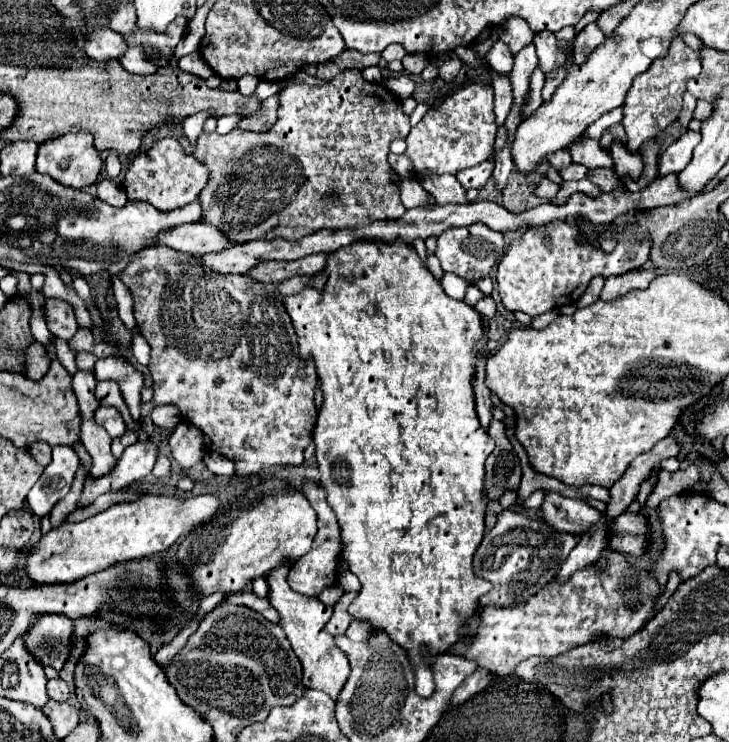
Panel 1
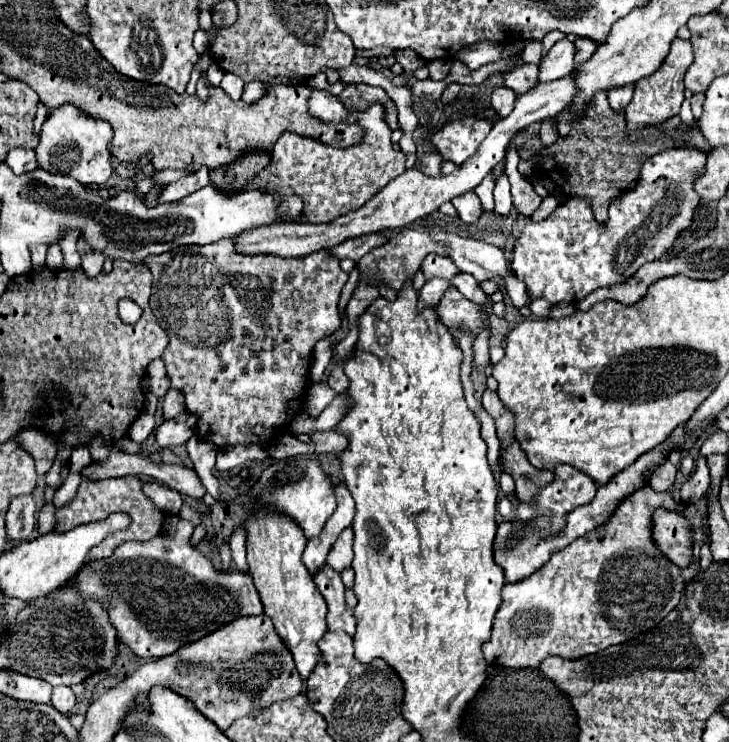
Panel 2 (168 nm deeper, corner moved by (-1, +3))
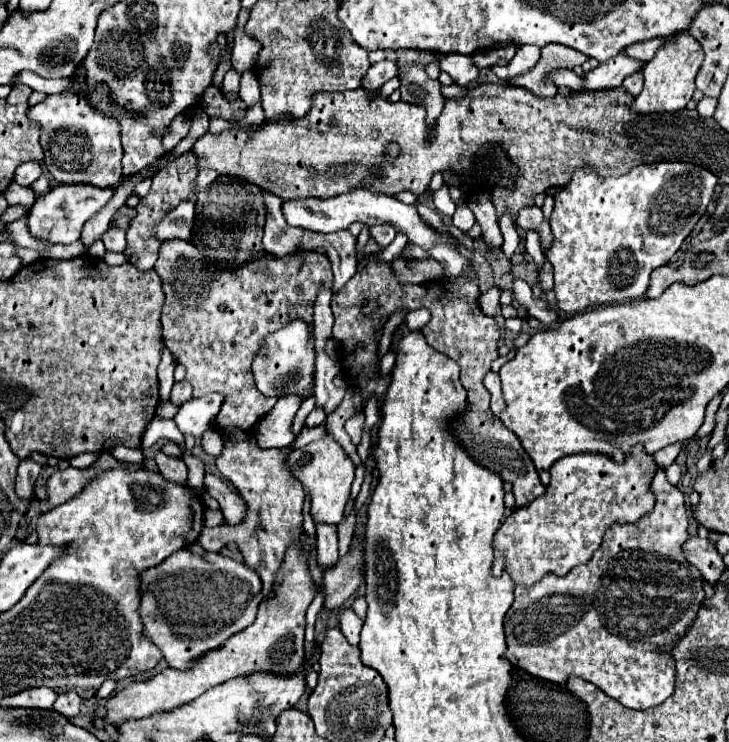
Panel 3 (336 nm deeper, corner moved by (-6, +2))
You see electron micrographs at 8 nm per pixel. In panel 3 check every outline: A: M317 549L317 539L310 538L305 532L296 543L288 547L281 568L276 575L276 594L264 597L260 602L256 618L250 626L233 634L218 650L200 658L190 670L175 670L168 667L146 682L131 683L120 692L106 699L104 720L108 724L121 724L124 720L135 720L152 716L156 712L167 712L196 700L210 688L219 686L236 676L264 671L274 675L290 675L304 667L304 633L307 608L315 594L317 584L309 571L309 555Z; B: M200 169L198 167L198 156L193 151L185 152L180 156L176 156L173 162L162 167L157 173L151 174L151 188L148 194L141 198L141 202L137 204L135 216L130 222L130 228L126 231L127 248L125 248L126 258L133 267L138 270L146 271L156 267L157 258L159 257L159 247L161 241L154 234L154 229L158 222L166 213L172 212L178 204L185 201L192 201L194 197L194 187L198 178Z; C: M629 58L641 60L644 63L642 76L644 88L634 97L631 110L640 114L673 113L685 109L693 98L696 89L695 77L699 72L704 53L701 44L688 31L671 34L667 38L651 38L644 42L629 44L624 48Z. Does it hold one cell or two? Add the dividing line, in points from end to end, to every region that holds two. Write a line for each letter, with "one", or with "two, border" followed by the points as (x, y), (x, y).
A: one
B: one
C: two, border (677, 35), (673, 35), (666, 41), (652, 58), (644, 64)

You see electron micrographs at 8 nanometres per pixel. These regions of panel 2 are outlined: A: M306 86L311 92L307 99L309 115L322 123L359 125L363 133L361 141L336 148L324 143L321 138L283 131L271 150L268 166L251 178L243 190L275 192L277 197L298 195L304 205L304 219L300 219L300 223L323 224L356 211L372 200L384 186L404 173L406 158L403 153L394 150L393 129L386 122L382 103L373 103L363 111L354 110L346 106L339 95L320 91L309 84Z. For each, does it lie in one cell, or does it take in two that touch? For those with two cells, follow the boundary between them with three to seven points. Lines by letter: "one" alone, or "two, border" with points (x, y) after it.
A: one

